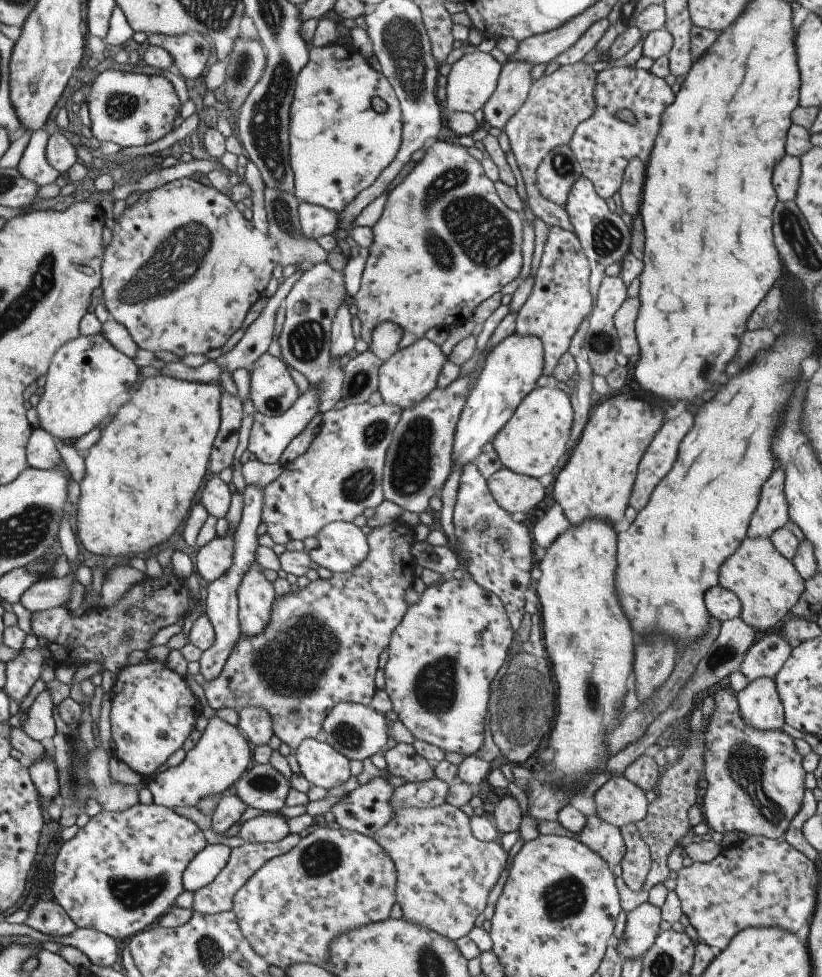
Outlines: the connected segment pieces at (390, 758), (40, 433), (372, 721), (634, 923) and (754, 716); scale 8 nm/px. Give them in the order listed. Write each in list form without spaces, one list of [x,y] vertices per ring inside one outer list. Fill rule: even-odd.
[[[397,743],[384,752],[387,770],[394,777],[400,776],[408,782],[422,782],[435,778],[434,765],[419,756],[412,744]]]
[[[34,429],[26,448],[26,460],[29,467],[52,470],[60,466],[62,457],[56,447],[56,438],[46,430]]]
[[[340,702],[324,718],[321,737],[350,761],[370,759],[374,754],[381,753],[388,742],[387,720],[370,705]]]
[[[649,901],[627,912],[624,934],[614,941],[618,954],[626,960],[643,957],[661,934],[662,920],[661,908],[652,906]]]
[[[757,678],[735,693],[740,716],[757,729],[778,730],[785,723],[785,710],[776,683],[771,678]]]

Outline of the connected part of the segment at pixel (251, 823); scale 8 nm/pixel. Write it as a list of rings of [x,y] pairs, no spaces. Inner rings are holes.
[[[261,815],[244,822],[238,836],[245,843],[274,843],[283,840],[289,833],[284,817]]]

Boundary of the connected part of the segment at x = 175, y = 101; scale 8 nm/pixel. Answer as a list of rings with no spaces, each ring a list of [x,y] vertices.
[[[105,69],[98,71],[85,100],[90,112],[92,135],[102,143],[112,141],[123,148],[146,146],[170,133],[182,103],[174,86],[164,76]]]

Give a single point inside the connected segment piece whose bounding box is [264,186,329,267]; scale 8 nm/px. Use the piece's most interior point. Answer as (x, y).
(282, 207)

